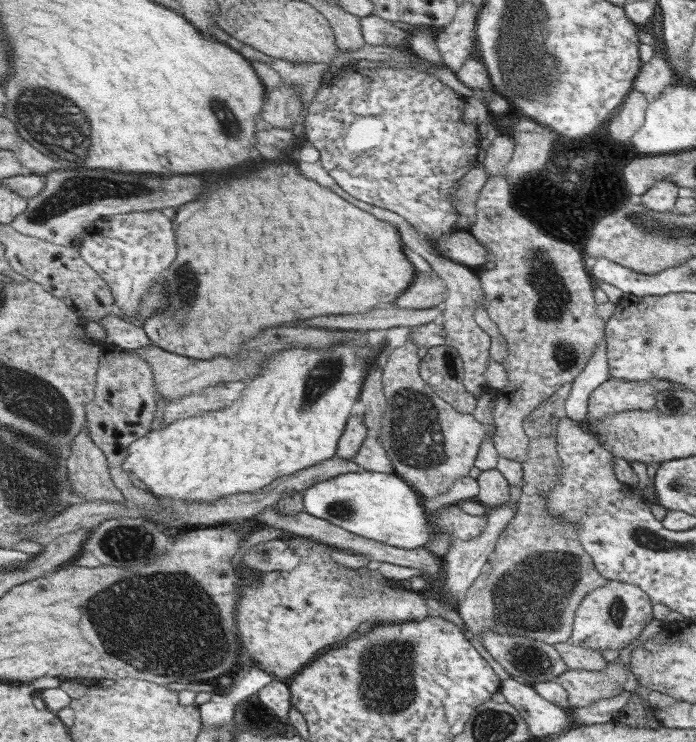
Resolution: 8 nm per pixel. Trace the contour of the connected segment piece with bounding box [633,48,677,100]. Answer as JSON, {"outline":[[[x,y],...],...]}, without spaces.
{"outline":[[[653,48],[651,60],[641,68],[637,80],[633,80],[633,86],[637,88],[637,92],[645,94],[645,98],[655,100],[667,86],[675,82],[677,82],[677,76],[673,74],[665,52]]]}

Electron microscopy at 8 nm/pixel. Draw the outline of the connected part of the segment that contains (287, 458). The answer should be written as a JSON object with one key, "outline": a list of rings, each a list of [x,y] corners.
{"outline":[[[335,342],[327,348],[285,348],[263,358],[257,378],[253,376],[237,384],[243,392],[239,398],[233,398],[231,406],[175,420],[133,442],[131,456],[123,464],[125,472],[135,474],[157,498],[217,500],[227,494],[263,490],[283,476],[329,460],[345,430],[351,404],[361,394],[359,388],[363,388],[363,366],[357,364],[353,348],[345,342]]]}

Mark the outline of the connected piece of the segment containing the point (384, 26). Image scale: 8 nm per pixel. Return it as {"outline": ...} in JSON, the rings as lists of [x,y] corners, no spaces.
{"outline":[[[365,16],[361,20],[361,34],[367,44],[375,46],[403,46],[407,40],[407,32],[391,26],[391,22],[381,16]]]}

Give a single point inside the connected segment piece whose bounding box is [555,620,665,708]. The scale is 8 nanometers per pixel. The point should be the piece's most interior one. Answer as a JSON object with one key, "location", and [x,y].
{"location":[583,687]}

